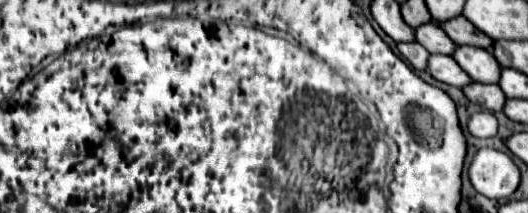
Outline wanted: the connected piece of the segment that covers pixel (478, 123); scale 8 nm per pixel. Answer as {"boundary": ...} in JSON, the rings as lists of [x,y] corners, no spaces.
{"boundary":[[[477,112],[469,116],[467,130],[477,138],[489,138],[497,134],[497,120],[491,112]]]}

